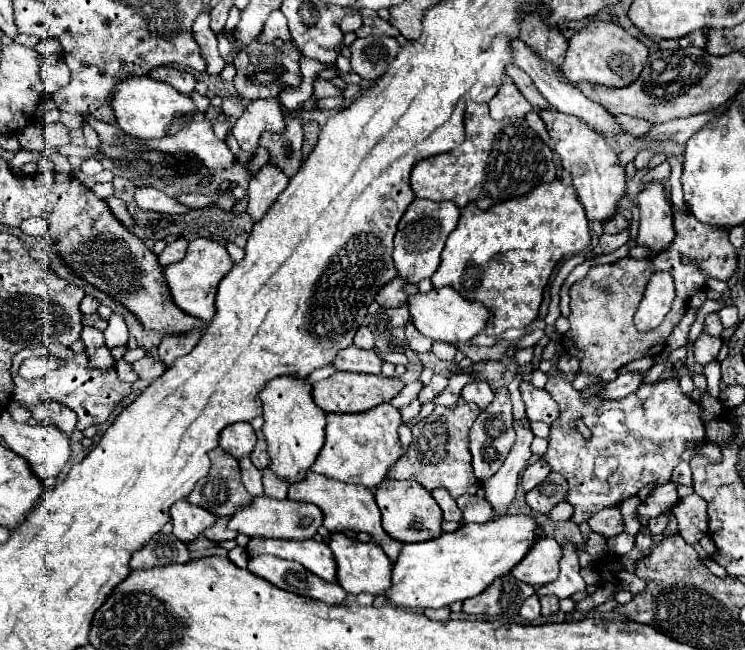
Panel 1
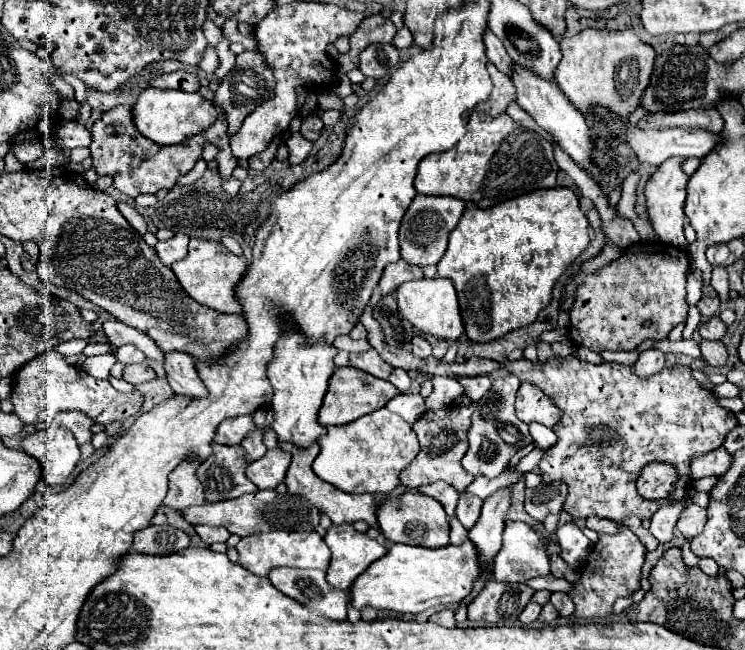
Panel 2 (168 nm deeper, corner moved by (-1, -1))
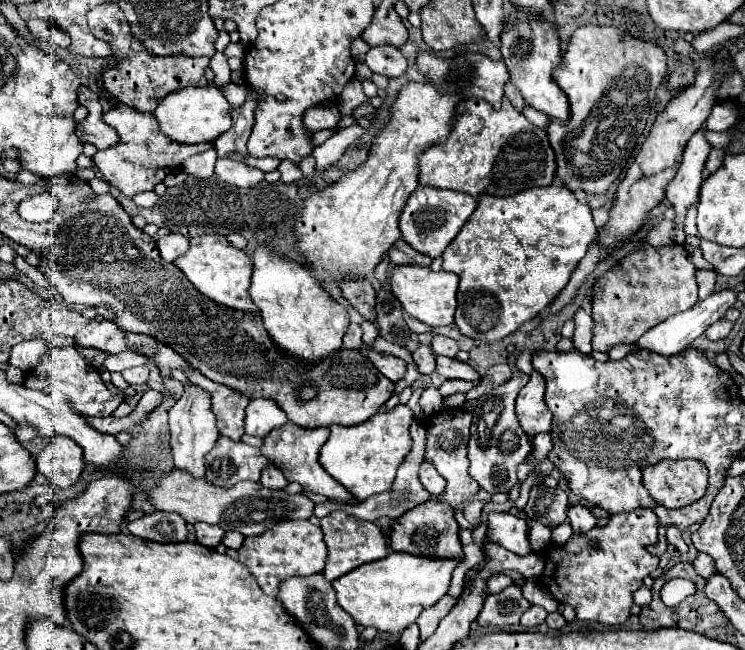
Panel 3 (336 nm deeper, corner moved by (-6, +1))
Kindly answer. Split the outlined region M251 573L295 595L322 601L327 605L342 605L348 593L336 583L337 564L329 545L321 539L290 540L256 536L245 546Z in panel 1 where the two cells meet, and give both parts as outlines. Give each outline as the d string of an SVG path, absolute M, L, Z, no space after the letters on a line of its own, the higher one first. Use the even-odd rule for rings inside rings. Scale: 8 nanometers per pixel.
M256 536L249 538L245 546L249 558L259 555L273 555L280 559L296 561L305 569L315 573L323 580L335 583L337 564L329 545L321 539L290 540Z
M265 554L252 557L248 562L251 573L295 595L322 601L327 605L342 605L348 595L336 582L323 580L296 561Z

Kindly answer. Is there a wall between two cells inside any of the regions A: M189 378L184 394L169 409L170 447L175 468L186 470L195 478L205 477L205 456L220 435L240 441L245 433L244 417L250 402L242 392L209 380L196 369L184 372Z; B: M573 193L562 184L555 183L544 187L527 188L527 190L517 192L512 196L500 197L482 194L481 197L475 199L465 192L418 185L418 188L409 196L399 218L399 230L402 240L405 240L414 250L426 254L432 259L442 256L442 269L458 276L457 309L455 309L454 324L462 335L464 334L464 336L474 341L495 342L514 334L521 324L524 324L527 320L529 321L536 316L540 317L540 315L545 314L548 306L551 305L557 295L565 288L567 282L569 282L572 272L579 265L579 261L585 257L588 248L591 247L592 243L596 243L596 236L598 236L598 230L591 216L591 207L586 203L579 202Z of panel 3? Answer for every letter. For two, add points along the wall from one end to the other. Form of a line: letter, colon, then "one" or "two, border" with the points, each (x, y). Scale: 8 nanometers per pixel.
A: two, border (189, 382), (195, 383), (207, 392), (211, 411), (215, 417), (216, 427), (220, 434)
B: two, border (478, 199), (476, 207), (469, 218), (446, 245), (442, 255)

